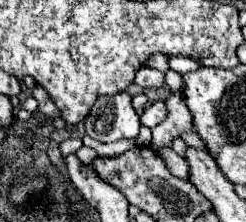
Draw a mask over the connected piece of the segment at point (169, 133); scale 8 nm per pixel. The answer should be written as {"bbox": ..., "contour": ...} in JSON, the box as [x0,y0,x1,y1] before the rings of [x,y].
{"bbox":[150,90,194,148],"contour":[[[180,90],[174,92],[166,100],[168,106],[168,118],[152,128],[152,142],[150,146],[154,148],[172,148],[172,142],[182,136],[182,132],[194,132],[194,120],[192,114],[188,112],[188,106],[184,102],[184,94]]]}

